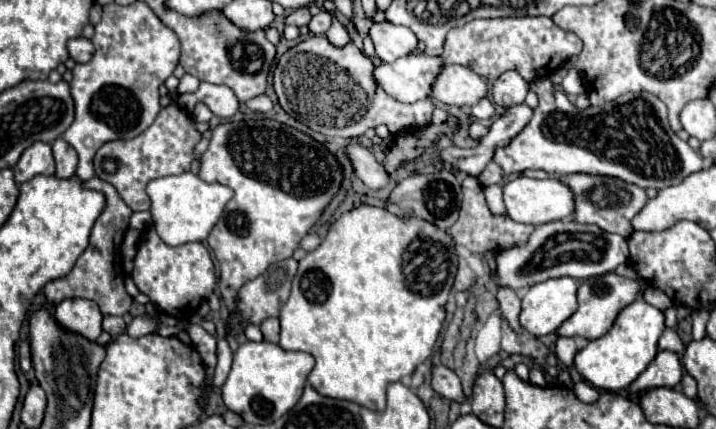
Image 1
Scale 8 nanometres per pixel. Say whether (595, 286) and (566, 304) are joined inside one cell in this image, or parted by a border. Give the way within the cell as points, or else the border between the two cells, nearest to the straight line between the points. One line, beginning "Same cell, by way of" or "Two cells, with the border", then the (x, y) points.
Two cells, with the border (557, 334), (562, 323), (572, 317), (577, 311), (579, 283)

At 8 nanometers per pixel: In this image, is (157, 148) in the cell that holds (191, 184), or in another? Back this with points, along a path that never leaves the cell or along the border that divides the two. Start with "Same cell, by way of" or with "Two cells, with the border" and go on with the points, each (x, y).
Two cells, with the border (150, 210), (151, 201), (146, 191), (148, 183), (160, 177), (179, 175), (190, 170)

